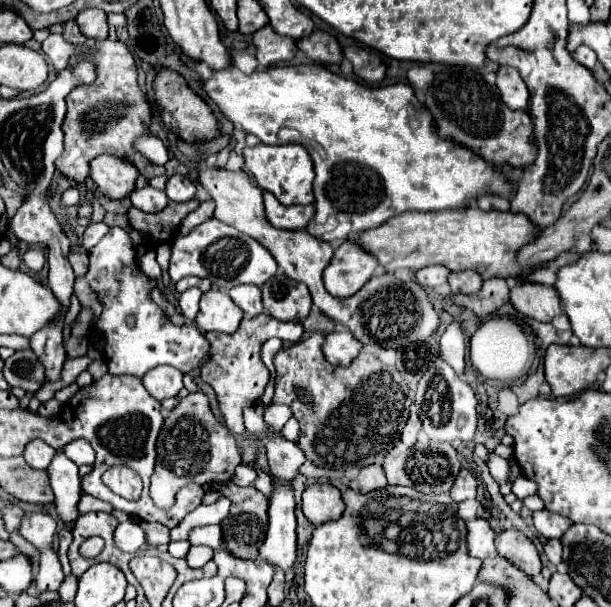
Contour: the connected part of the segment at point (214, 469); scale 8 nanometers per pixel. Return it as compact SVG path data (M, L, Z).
M203 391L189 393L165 419L157 441L157 465L151 477L151 499L159 509L169 509L175 495L189 483L225 483L233 479L235 467L241 463L235 437L211 413Z

